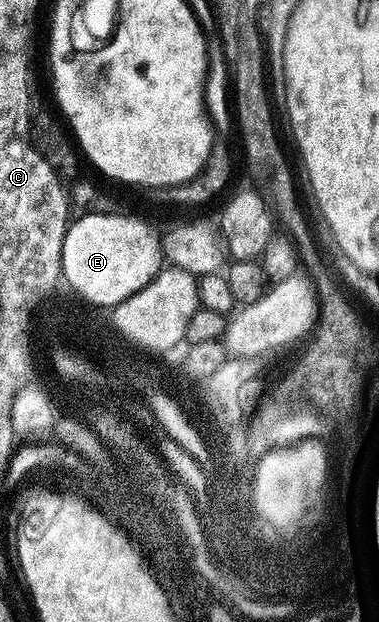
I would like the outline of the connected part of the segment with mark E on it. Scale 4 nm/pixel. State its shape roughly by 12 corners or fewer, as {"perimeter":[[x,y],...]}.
{"perimeter":[[134,214],[78,216],[61,272],[95,302],[133,297],[165,260]]}

